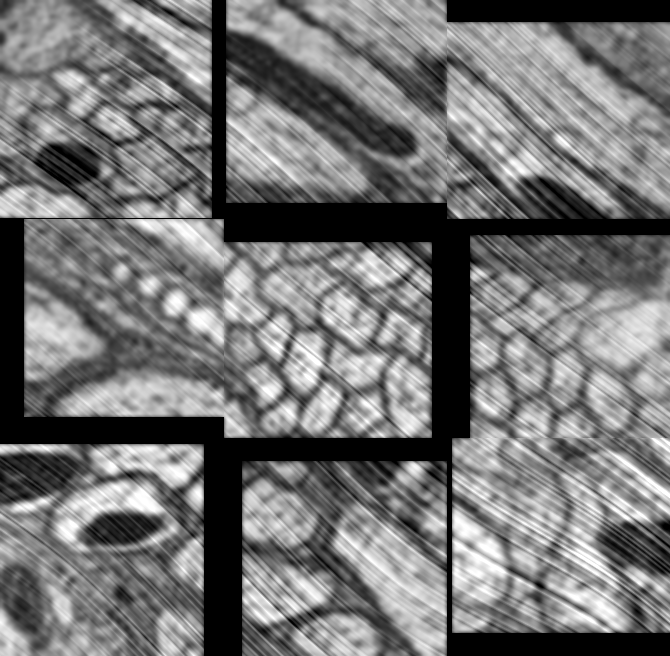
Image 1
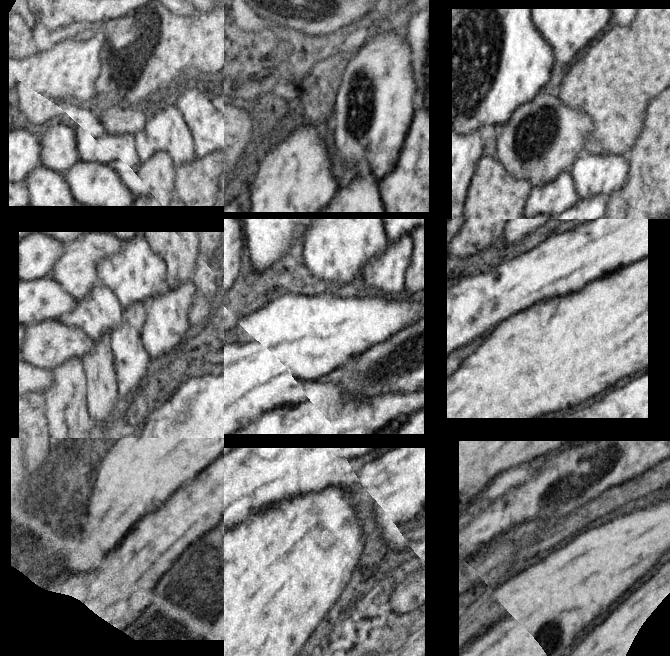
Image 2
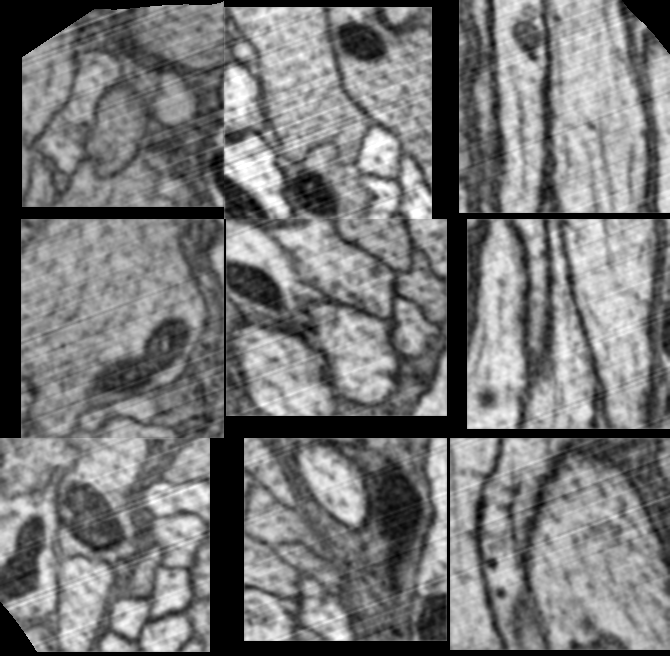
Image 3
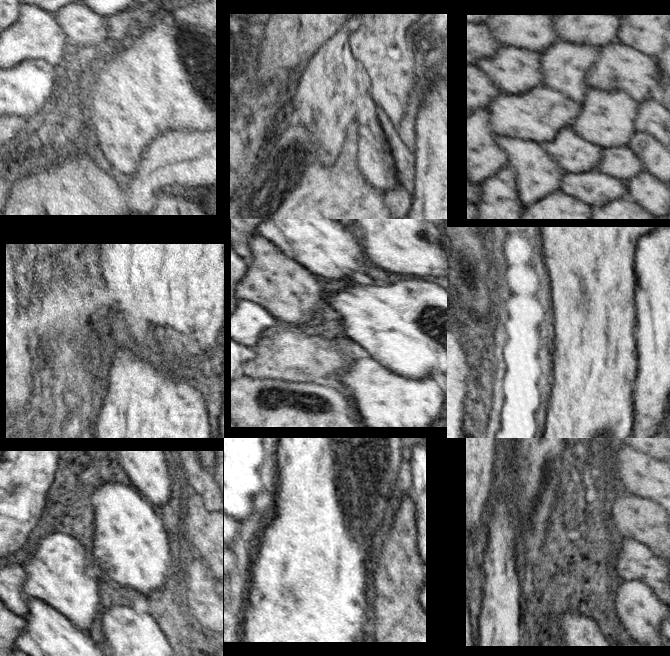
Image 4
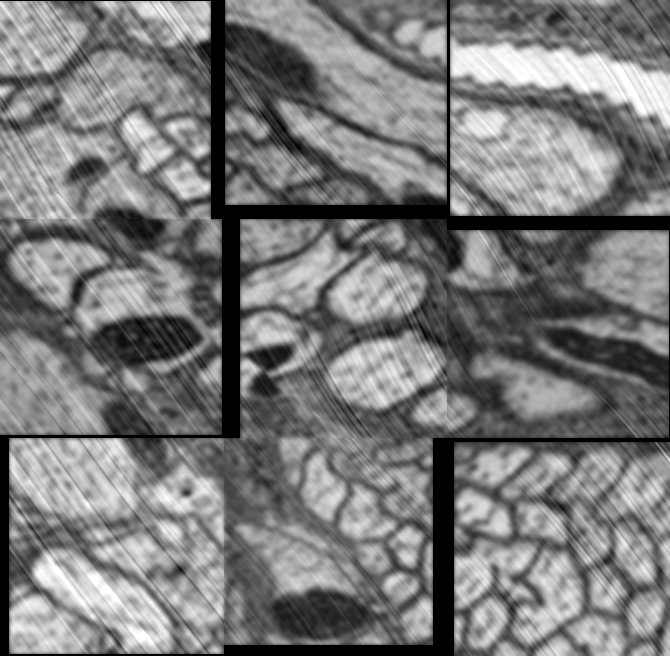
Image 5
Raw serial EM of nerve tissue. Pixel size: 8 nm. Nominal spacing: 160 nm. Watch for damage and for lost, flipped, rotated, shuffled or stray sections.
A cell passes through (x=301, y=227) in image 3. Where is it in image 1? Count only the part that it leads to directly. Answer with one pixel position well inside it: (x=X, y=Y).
(x=174, y=458)

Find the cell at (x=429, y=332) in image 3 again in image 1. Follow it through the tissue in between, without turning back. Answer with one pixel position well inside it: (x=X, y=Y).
(x=290, y=466)

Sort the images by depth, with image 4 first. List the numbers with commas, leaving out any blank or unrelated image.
4, 5, 1, 2, 3

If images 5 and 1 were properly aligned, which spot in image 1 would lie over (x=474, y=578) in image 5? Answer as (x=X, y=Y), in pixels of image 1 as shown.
(x=324, y=343)

